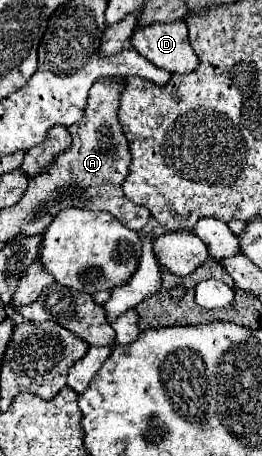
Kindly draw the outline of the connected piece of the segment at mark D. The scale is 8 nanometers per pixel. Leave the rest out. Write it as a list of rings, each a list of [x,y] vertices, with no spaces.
[[[184,20],[152,24],[136,30],[130,42],[138,54],[172,74],[188,74],[200,64],[188,42],[188,28]]]

